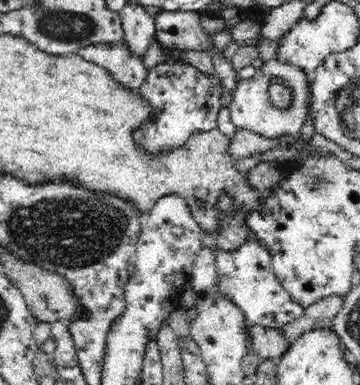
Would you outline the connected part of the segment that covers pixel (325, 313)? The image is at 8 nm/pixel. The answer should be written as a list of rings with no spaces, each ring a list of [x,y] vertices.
[[[329,297],[325,300],[320,300],[313,306],[306,308],[301,317],[284,326],[282,331],[291,342],[308,332],[331,331],[332,320],[338,315],[341,306],[341,297]]]

